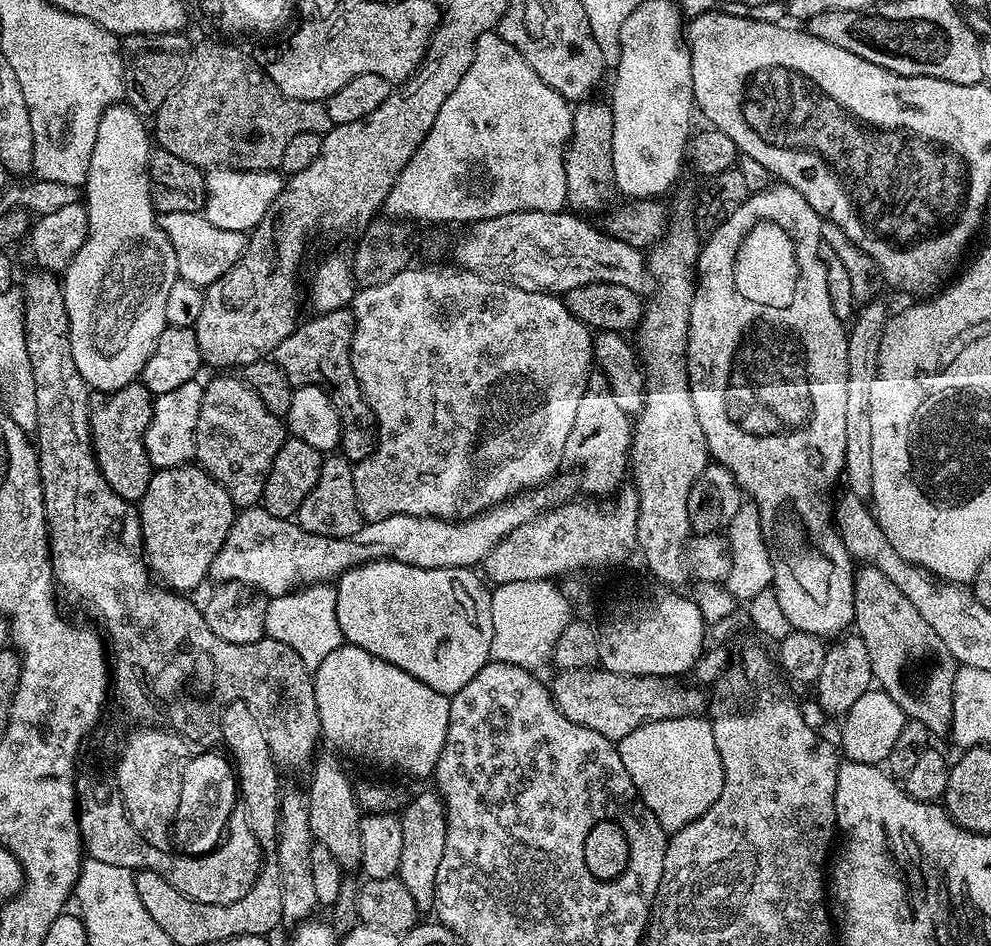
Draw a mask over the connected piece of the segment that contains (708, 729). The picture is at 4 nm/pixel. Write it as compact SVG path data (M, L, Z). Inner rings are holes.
M688 716L680 720L654 720L652 723L642 724L618 743L622 766L626 766L626 774L630 774L634 786L640 792L640 799L646 802L654 818L658 818L664 831L669 834L702 818L702 814L706 814L706 810L710 810L710 806L714 806L714 802L718 802L722 794L724 785L722 758L718 754L712 720L704 719Z

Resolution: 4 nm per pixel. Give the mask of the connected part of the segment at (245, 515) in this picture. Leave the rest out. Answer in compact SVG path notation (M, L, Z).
M263 506L243 509L233 519L224 545L212 563L211 579L263 590L269 597L286 596L305 586L327 584L344 572L371 560L397 560L419 568L472 568L518 526L525 517L481 514L468 520L438 520L434 516L387 516L361 523L353 536L330 538L310 534L288 518L272 516Z

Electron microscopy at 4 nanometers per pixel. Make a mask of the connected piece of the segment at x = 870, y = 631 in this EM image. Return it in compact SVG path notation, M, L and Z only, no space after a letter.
M864 566L855 573L854 632L866 642L875 683L901 707L905 717L924 724L929 733L947 733L952 722L952 694L957 663L950 650L934 634L930 622L882 574L882 570Z

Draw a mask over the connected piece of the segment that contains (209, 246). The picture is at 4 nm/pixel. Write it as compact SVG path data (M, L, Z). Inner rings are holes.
M166 212L159 217L159 222L174 246L179 279L195 284L201 290L229 272L248 247L249 237L245 233L222 230L200 212Z

